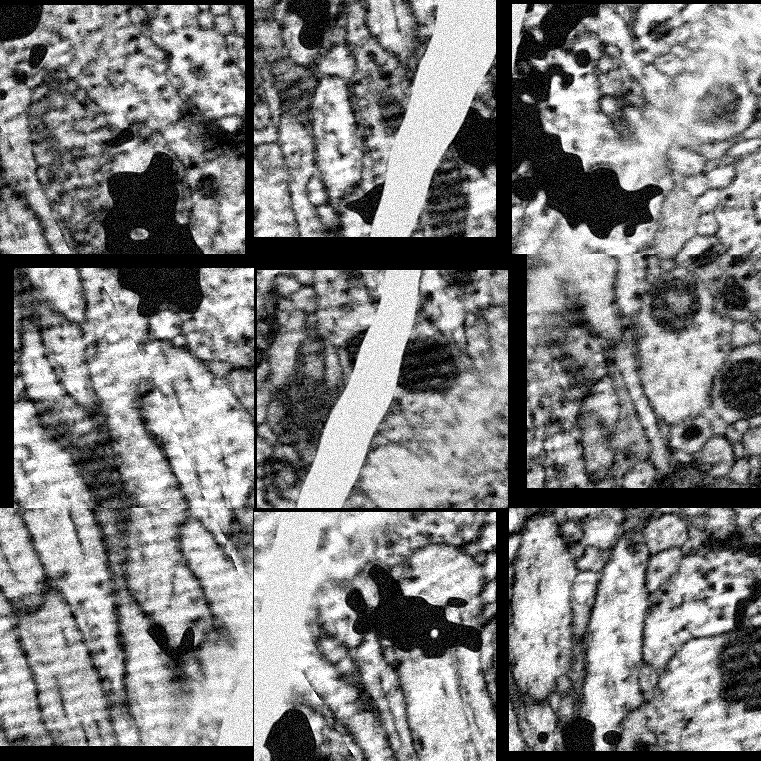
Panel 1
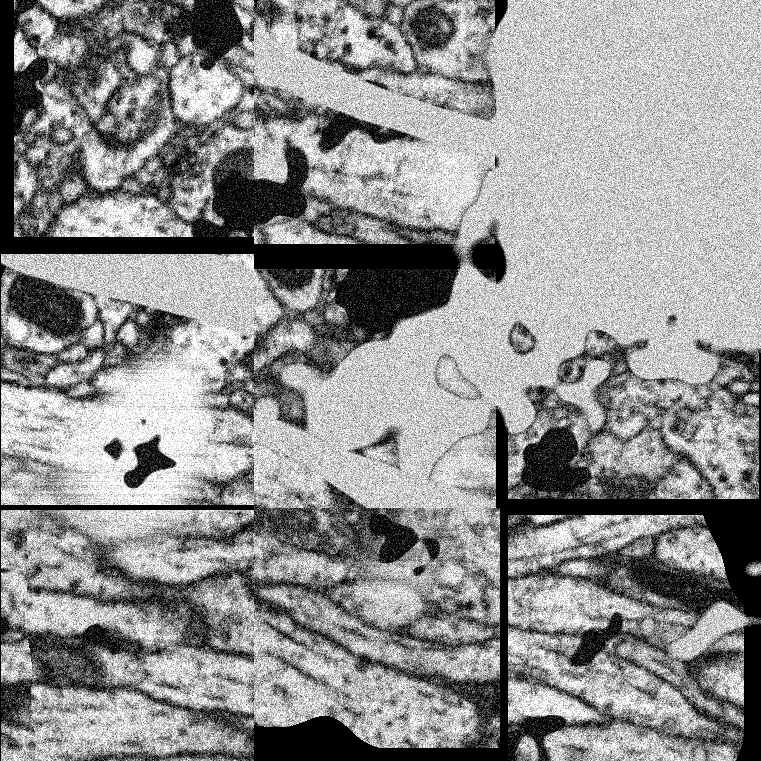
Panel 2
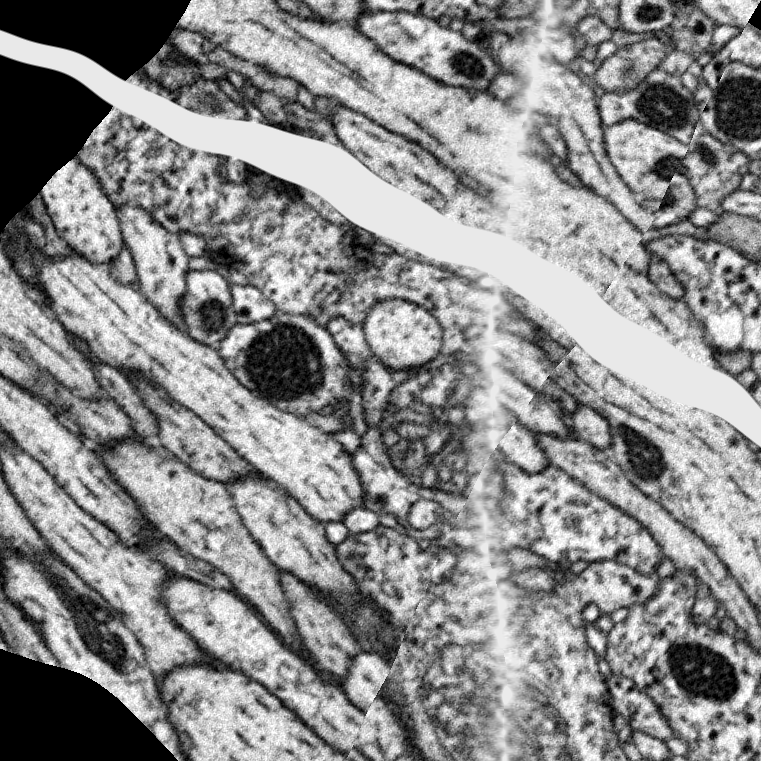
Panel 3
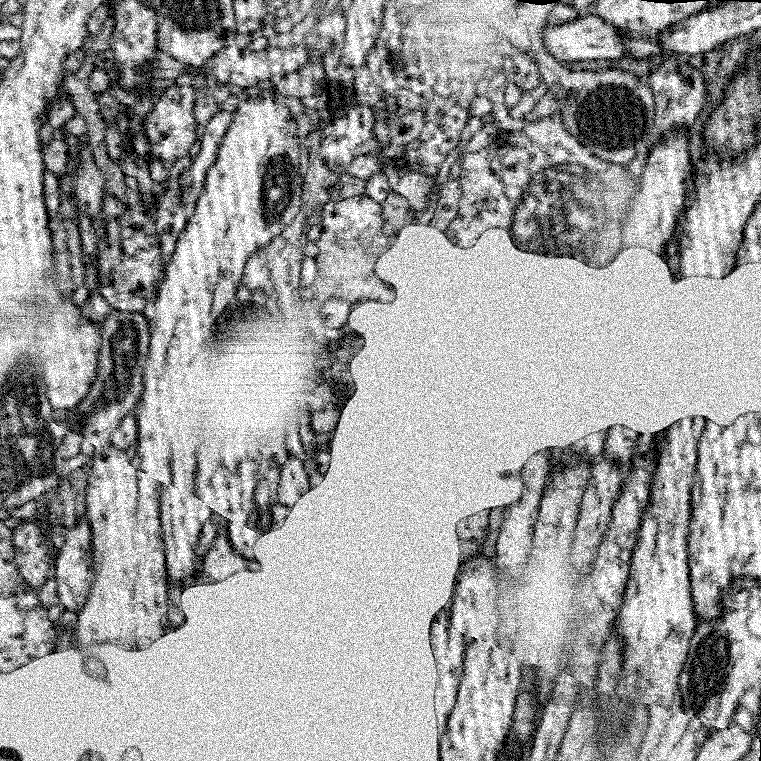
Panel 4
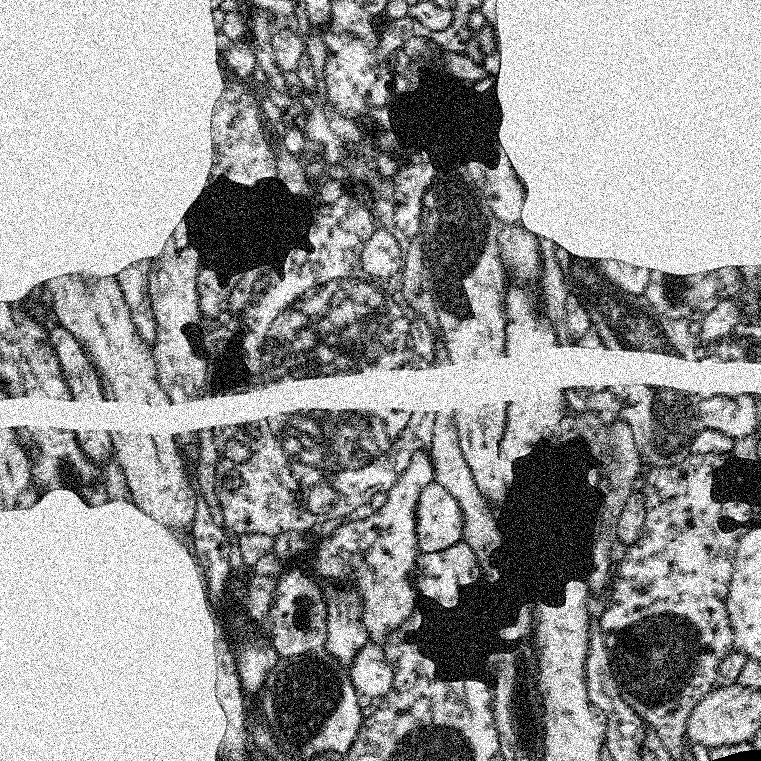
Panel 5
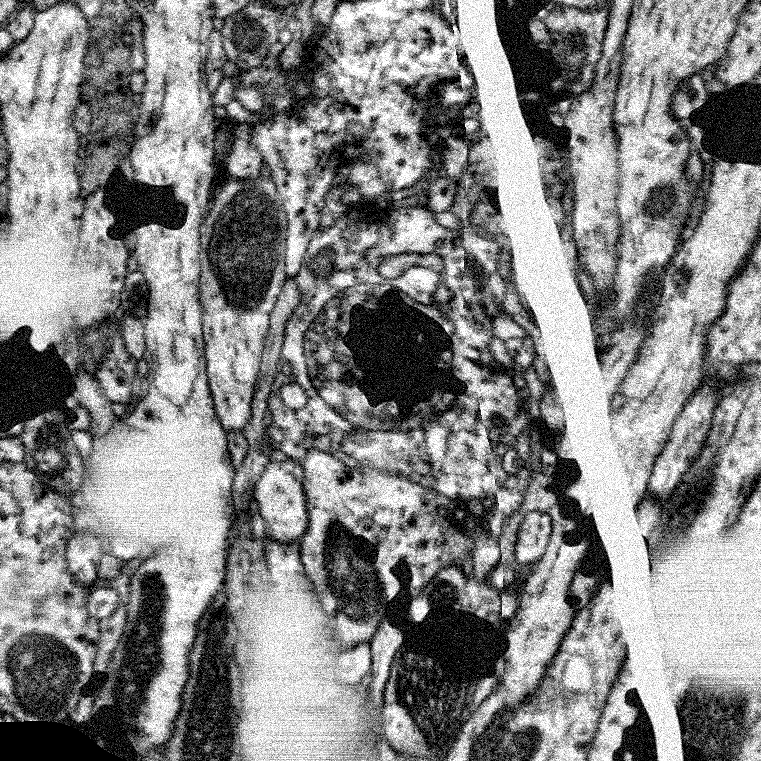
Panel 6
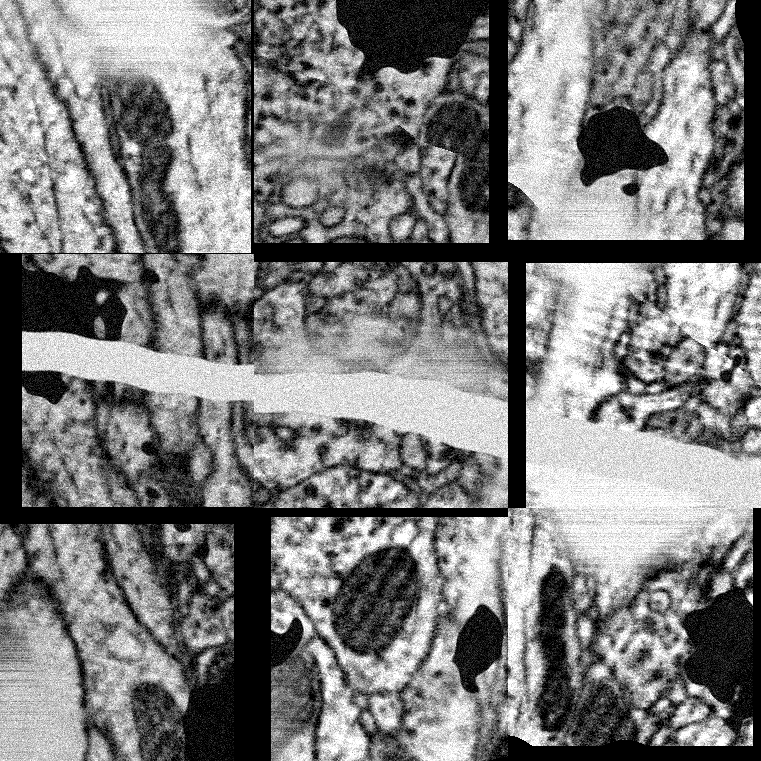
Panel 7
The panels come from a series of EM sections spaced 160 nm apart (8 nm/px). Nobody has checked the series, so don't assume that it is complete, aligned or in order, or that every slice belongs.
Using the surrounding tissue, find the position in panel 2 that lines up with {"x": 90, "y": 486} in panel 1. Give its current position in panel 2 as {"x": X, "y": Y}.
{"x": 57, "y": 618}

